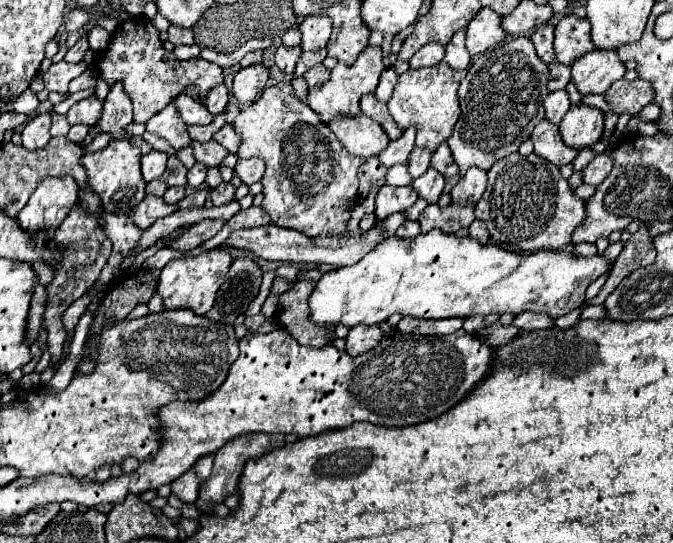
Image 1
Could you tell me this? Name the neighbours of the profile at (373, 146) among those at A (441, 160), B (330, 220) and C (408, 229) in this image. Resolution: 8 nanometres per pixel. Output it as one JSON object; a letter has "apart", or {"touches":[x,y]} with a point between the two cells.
{"A":"apart","B":{"touches":[343,144]},"C":"apart"}

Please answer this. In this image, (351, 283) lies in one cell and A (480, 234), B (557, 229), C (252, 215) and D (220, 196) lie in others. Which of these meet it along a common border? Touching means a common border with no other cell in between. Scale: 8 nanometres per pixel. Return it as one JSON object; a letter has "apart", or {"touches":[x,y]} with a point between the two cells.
{"A":{"touches":[477,240]},"B":{"touches":[539,249]},"C":"apart","D":"apart"}

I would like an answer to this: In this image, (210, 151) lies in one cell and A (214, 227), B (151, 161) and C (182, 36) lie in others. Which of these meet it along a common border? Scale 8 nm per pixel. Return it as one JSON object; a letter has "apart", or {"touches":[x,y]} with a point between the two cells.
{"A":"apart","B":"apart","C":"apart"}

